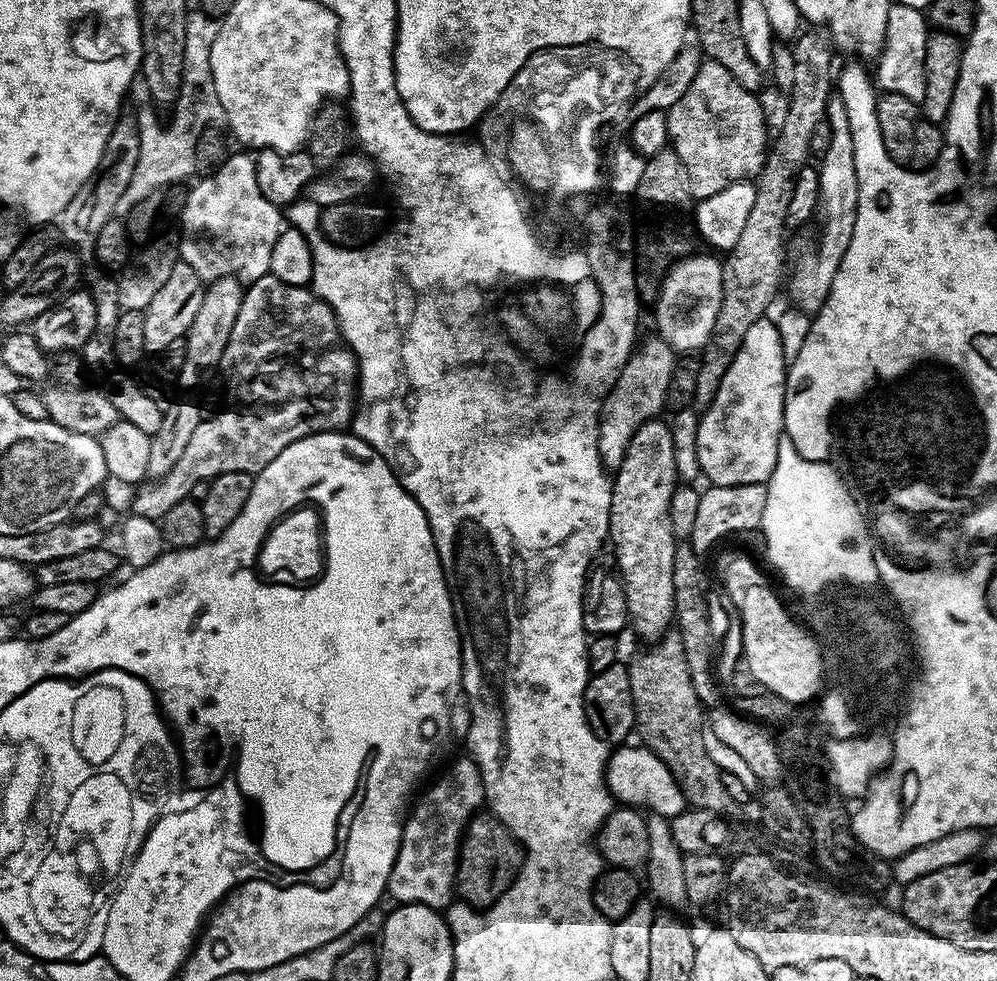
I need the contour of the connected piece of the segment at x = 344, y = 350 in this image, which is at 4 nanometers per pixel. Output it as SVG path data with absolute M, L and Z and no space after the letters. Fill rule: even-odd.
M271 274L251 281L245 287L238 318L234 318L234 330L230 330L230 342L226 342L222 372L228 375L228 388L232 391L232 408L222 409L217 416L212 416L209 420L208 417L201 419L198 430L194 430L186 450L182 450L182 458L174 462L174 470L170 470L170 474L139 485L140 493L132 500L133 513L158 522L166 514L166 510L170 510L170 506L189 499L198 482L203 480L211 482L215 476L231 472L253 474L261 472L295 440L301 440L319 432L347 429L358 407L356 358L340 335L334 310L325 300L318 299L315 292L307 287L290 286ZM285 362L293 365L300 384L303 384L302 394L298 397L302 403L299 415L296 415L294 420L275 425L274 422L267 420L266 408L263 401L259 401L255 396L255 390L262 382L267 367L278 366Z

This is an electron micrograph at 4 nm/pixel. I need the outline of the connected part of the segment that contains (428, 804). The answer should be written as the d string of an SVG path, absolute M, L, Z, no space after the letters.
M471 758L455 760L428 789L425 787L419 793L420 801L418 796L401 828L399 850L386 889L395 903L425 904L437 910L447 909L453 903L460 842L472 817L485 803L484 783L476 761Z

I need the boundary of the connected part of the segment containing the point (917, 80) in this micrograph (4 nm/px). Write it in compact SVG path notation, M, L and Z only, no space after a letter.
M893 2L886 18L886 38L884 48L875 61L874 80L884 92L902 94L905 98L920 101L926 94L924 59L926 42L930 35L930 25L925 13L914 6Z

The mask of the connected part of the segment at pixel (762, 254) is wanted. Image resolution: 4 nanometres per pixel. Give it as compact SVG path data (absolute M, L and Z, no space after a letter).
M801 31L791 45L794 54L794 86L792 91L787 93L789 114L786 115L786 122L783 123L780 131L775 133L774 139L771 141L760 175L755 177L754 210L750 210L750 215L746 218L746 227L742 229L742 235L738 237L738 242L734 242L734 246L722 260L724 265L722 270L722 302L718 310L718 318L714 322L714 330L699 357L700 369L697 374L694 404L700 410L712 405L712 400L716 397L716 391L730 366L730 362L734 362L734 358L742 346L742 338L746 338L746 334L750 330L750 326L754 326L754 322L765 319L767 312L764 311L771 306L776 291L779 288L781 291L782 281L786 276L786 268L784 272L784 232L786 233L786 214L790 210L790 198L794 195L794 182L800 171L809 163L810 138L814 138L815 128L825 123L828 114L828 101L834 94L834 68L832 72L834 48L829 37L823 31L821 32Z

